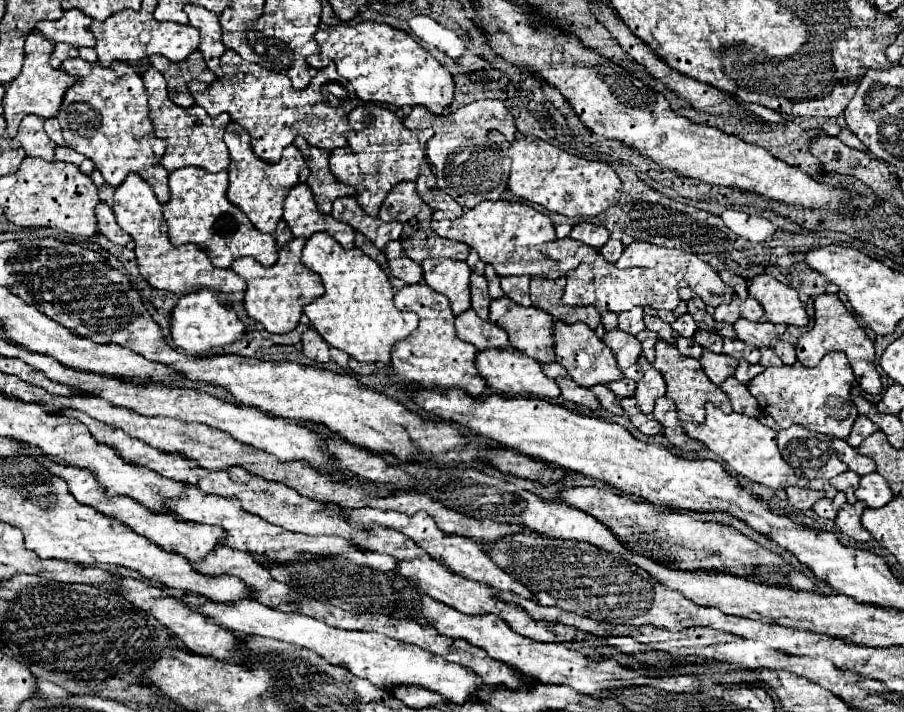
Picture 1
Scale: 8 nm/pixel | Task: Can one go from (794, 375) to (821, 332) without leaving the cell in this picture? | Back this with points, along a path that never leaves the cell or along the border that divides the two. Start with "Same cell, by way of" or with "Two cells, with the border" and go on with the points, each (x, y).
Two cells, with the border (798, 361), (803, 366), (814, 368), (823, 359), (825, 354), (829, 352), (842, 352), (847, 355), (851, 363), (851, 368), (856, 378), (855, 384)

